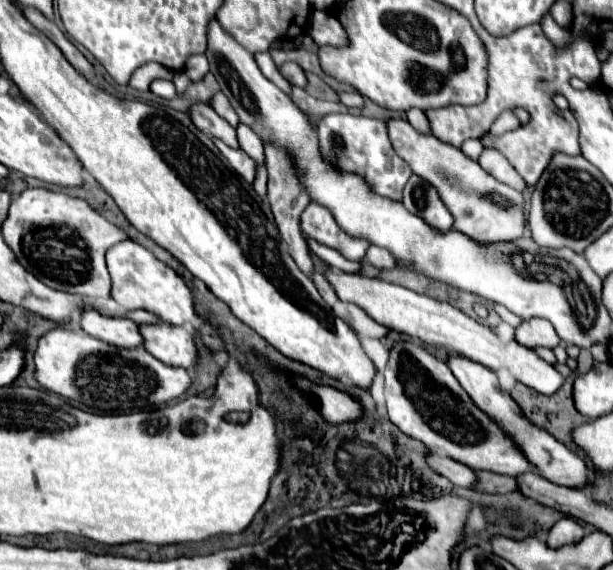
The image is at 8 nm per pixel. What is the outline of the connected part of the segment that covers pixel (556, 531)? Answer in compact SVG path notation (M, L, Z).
M564 517L564 519L560 519L560 521L550 529L546 543L548 543L550 547L558 549L558 547L562 547L562 545L574 545L574 543L578 543L582 537L584 537L582 527L580 527L574 519Z

